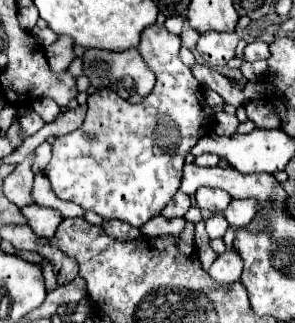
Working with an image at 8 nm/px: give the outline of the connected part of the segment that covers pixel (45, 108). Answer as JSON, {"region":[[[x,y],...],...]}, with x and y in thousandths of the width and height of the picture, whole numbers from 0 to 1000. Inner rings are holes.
{"region":[[[129,303],[129,310],[115,310],[108,341],[122,353],[142,353],[149,378],[176,378],[203,353],[203,328],[176,303]]]}

